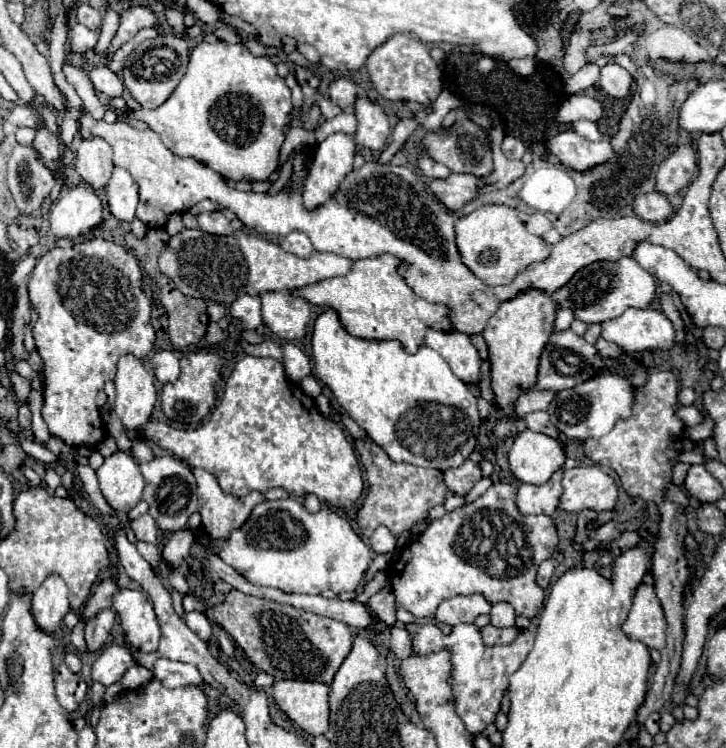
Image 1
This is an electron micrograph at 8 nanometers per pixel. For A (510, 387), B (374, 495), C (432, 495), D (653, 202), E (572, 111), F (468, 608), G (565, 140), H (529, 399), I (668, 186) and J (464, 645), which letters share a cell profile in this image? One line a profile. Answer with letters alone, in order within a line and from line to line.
A
B C
D
E
F
G
H
I
J

